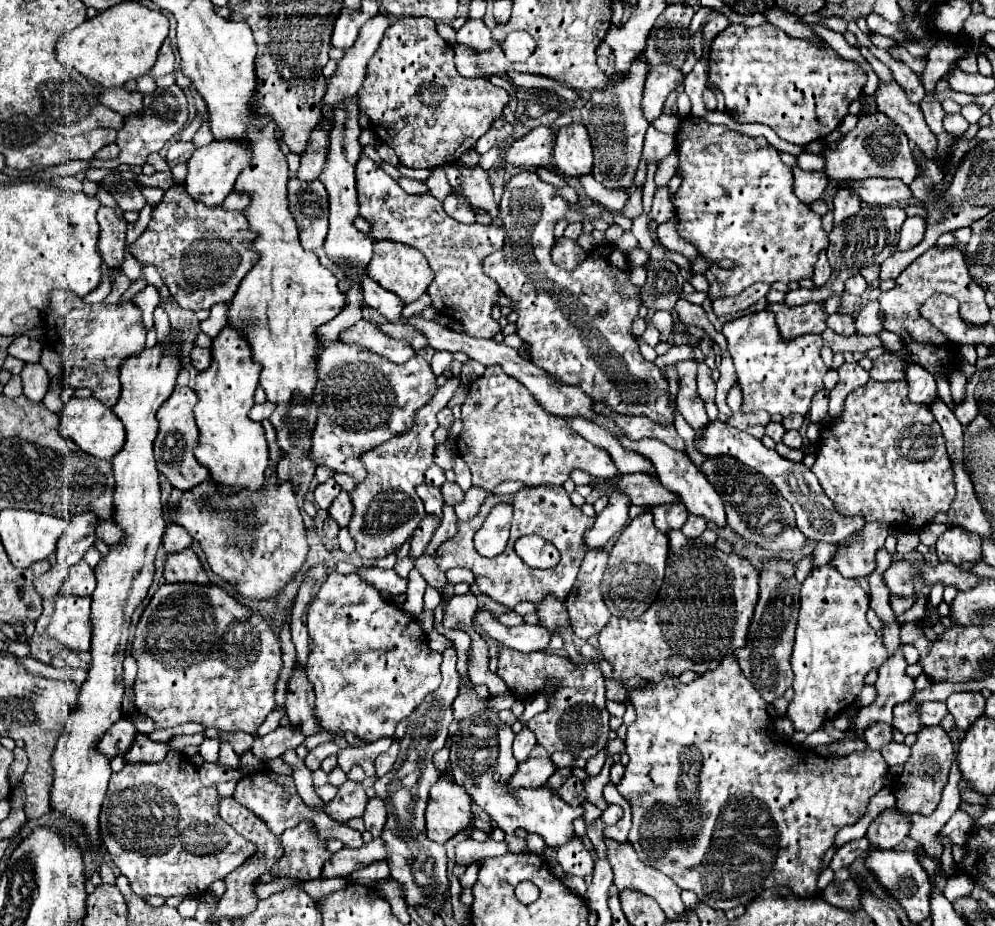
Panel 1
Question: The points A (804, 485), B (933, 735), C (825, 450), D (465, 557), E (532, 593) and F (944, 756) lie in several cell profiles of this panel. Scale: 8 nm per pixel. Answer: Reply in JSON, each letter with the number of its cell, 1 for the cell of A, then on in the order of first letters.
{"A":1,"B":2,"C":3,"D":4,"E":4,"F":2}

